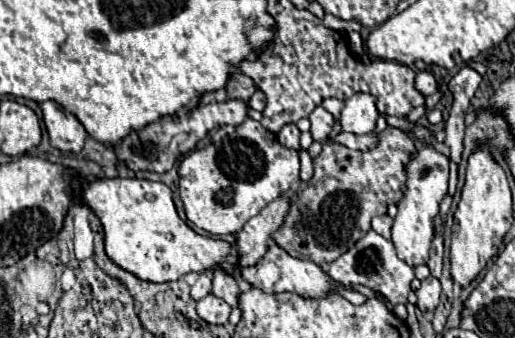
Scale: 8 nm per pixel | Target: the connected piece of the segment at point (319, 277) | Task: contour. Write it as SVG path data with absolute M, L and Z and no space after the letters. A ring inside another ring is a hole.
M275 241L269 243L269 249L263 259L275 261L281 269L281 279L271 289L273 293L289 291L307 299L321 299L327 297L329 293L339 293L353 305L361 305L365 301L365 297L359 291L345 289L341 283L335 283L317 263L309 259L291 257Z

